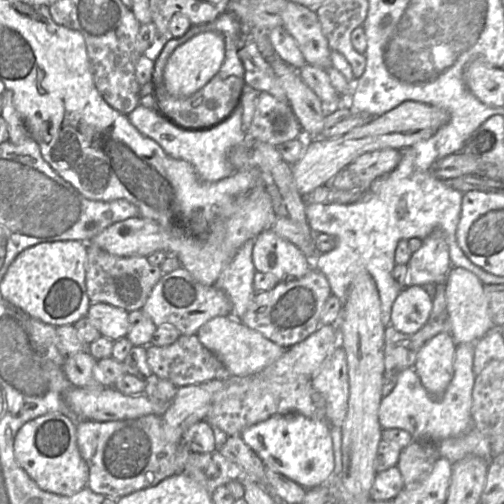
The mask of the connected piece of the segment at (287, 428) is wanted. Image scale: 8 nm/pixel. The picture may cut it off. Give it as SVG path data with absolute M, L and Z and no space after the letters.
M300 414L275 415L246 428L240 436L259 456L266 468L284 475L306 489L319 487L333 476L333 440L331 426L326 420Z

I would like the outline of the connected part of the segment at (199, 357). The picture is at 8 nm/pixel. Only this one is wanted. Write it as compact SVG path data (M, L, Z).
M180 335L171 345L148 345L146 349L147 363L152 373L178 388L210 381L218 376L221 368L226 369L219 358L201 344L196 335Z

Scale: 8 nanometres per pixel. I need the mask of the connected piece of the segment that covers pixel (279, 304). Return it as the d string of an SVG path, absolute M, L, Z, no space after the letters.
M313 266L302 278L281 281L269 291L257 292L239 321L275 344L288 349L304 341L319 328L324 304L331 294L326 277Z

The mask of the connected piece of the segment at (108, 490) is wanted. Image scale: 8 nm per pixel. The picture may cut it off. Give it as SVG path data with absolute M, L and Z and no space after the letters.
M157 415L121 421L78 421L76 426L79 452L89 467L87 487L106 498L118 500L183 473L191 453L183 443L166 440L162 417Z

